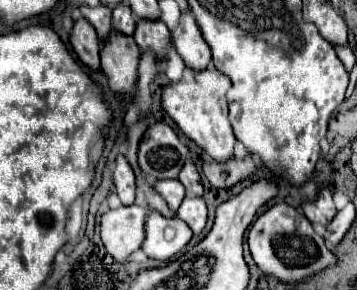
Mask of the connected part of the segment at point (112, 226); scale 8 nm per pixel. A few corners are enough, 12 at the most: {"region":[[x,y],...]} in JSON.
{"region":[[138,205],[102,215],[102,243],[128,261],[144,241],[146,209]]}

